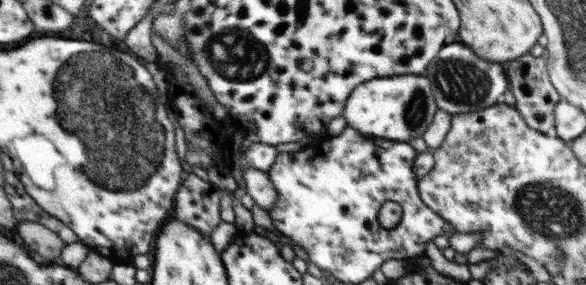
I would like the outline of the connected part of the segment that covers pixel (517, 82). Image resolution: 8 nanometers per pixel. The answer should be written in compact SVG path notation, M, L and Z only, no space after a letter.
M529 53L507 63L511 91L516 99L514 106L521 112L527 124L544 134L554 125L554 111L561 100L561 96L551 83L546 60L546 56L534 57Z

